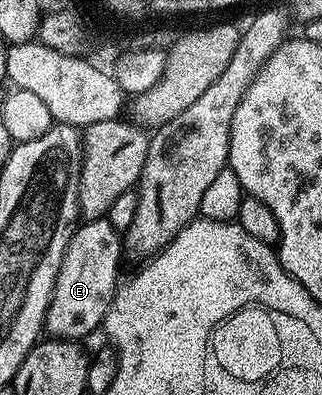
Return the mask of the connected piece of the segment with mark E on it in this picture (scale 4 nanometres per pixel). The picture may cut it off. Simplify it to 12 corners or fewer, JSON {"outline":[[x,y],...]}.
{"outline":[[106,217],[67,239],[49,290],[48,335],[102,327],[125,253]]}

